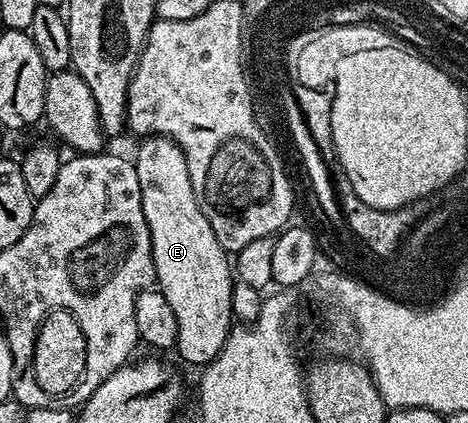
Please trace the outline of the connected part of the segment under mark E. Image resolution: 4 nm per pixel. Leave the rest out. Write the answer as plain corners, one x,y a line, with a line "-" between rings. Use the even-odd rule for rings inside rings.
164,135
145,137
140,143
135,166
143,201
143,217
147,217
147,229
151,233
153,264
157,274
155,283
163,297
167,297
171,310
175,312
175,322
179,324
176,354
181,354
187,362
194,363
197,369
201,369
223,349
229,332
235,326
235,271
231,266
230,256
215,237
215,229
211,229
207,217
203,217
203,209
199,209
199,201
195,201
195,189
191,189
191,173
187,173
187,161
177,144

